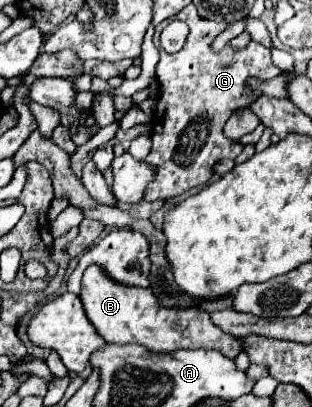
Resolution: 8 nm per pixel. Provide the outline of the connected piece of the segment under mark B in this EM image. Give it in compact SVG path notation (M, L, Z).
M89 266L81 280L81 302L87 318L107 342L135 342L155 352L179 348L241 348L239 340L215 326L201 310L169 310L159 306L149 288L125 286L105 274L101 266Z

